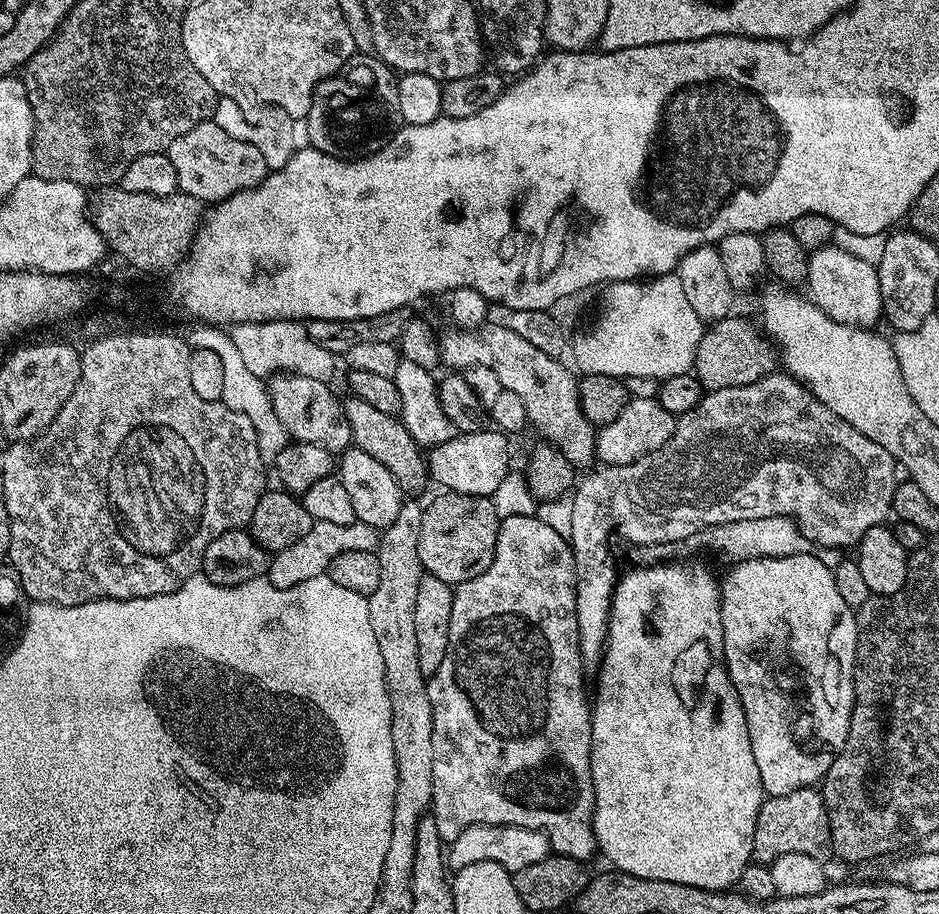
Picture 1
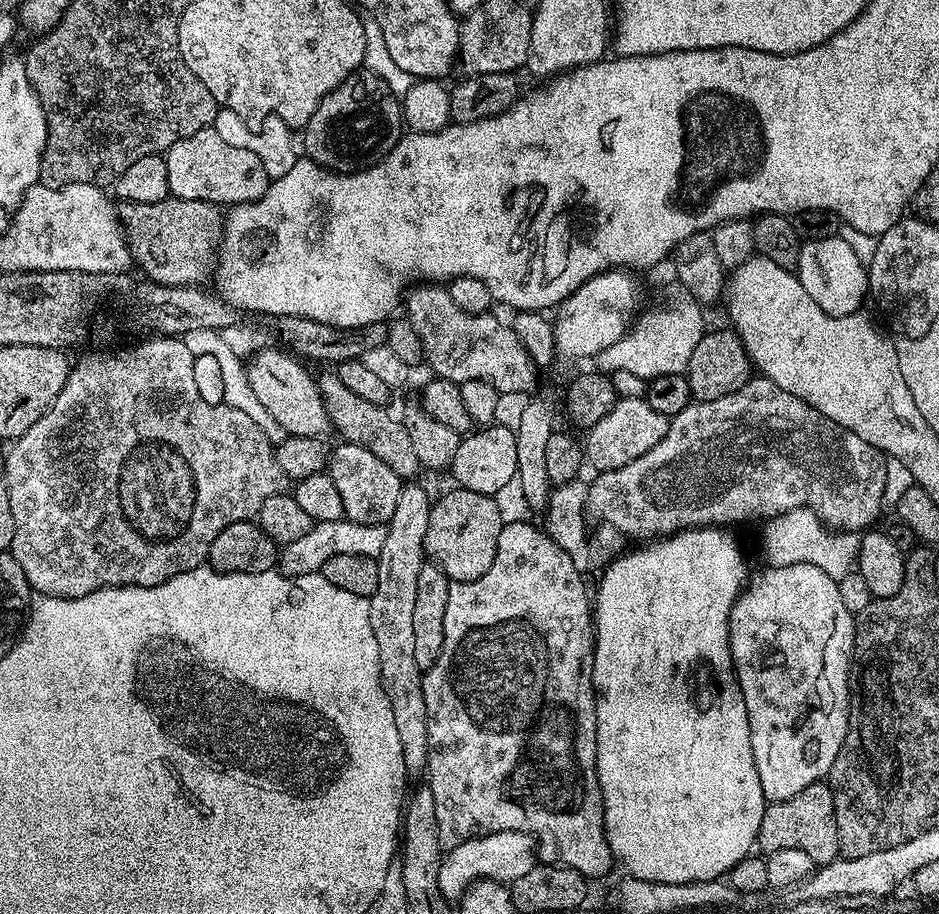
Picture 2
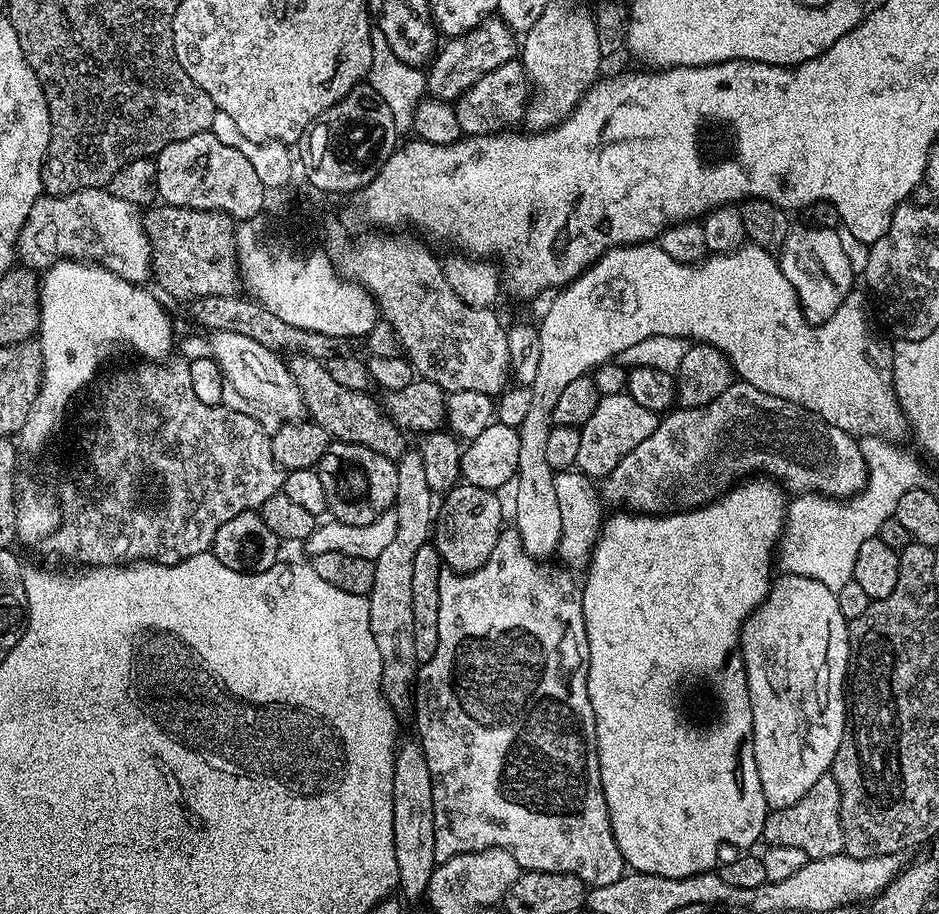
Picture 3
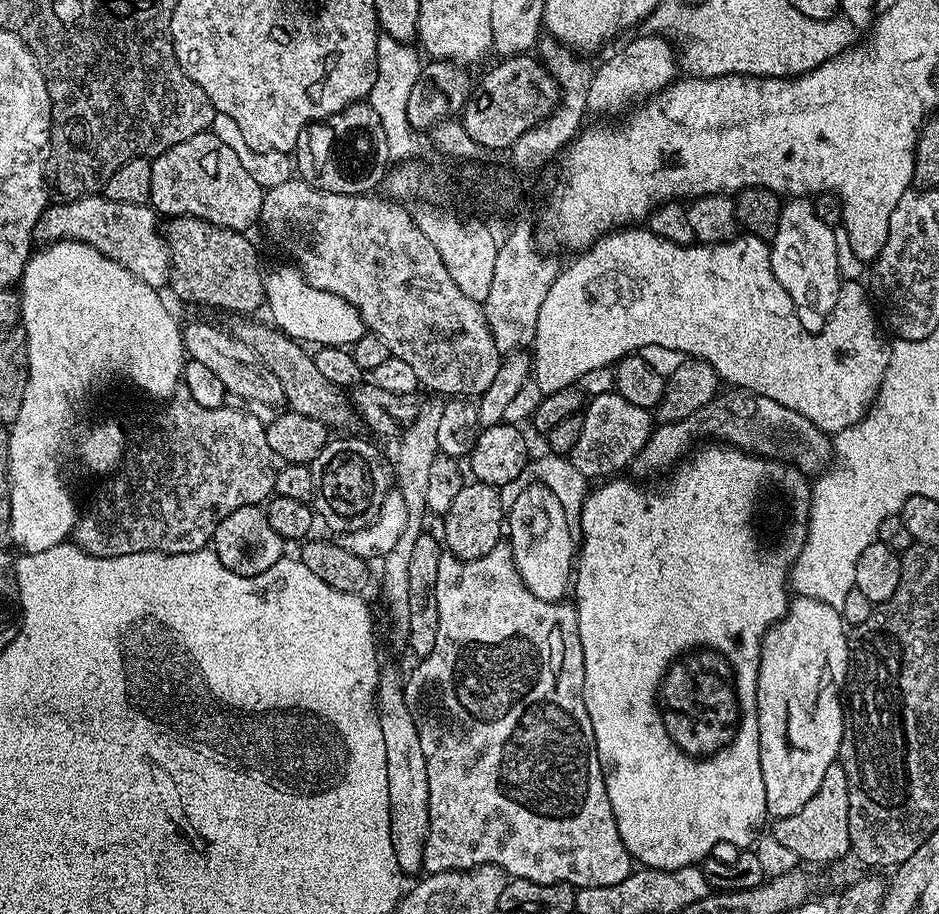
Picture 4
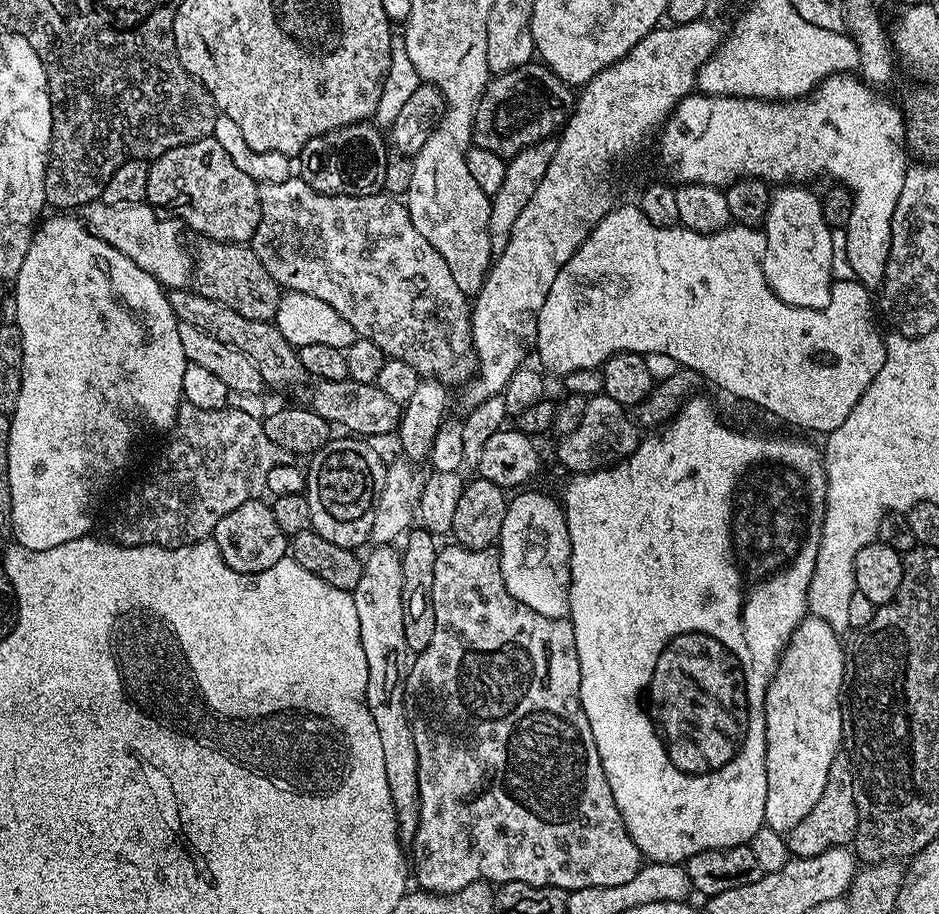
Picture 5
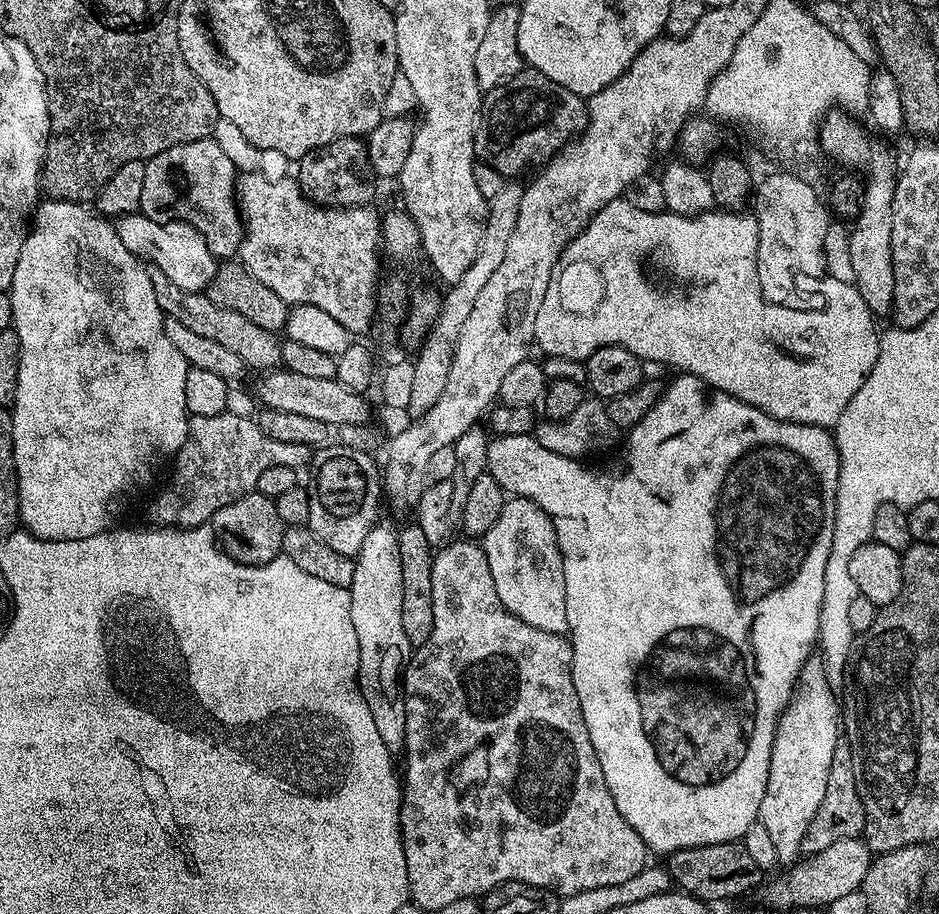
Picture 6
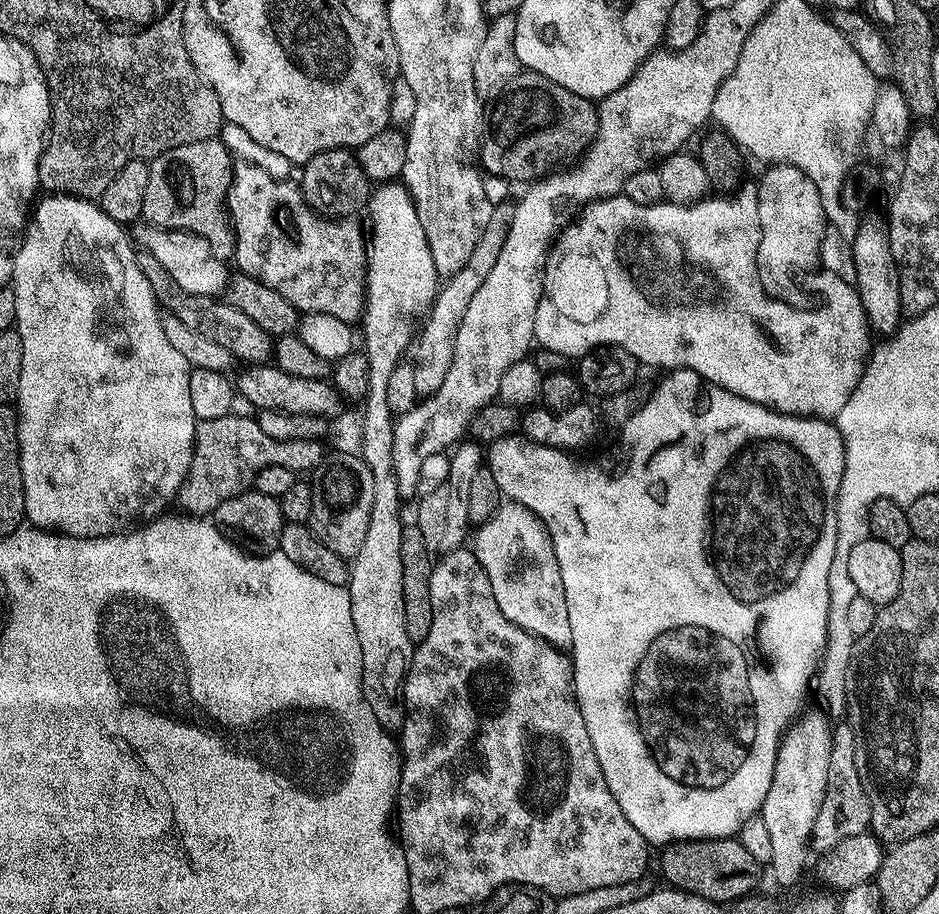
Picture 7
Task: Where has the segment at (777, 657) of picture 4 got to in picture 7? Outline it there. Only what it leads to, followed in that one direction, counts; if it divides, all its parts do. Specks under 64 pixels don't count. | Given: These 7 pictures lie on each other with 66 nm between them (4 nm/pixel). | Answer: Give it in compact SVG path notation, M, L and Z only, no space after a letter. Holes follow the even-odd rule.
M805 715L804 722L781 741L774 778L758 813L766 822L766 831L772 835L774 842L771 867L780 868L780 876L788 884L798 883L808 864L814 818L818 818L818 806L822 806L828 785L832 728L823 715L815 715Z

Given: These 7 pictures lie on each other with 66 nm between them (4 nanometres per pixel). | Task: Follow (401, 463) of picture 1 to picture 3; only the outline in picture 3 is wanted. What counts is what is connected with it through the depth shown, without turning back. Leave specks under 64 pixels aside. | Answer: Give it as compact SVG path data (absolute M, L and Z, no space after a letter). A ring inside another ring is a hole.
M294 356L287 361L287 366L302 394L307 415L318 426L322 426L322 430L326 430L329 438L342 444L361 444L393 462L404 455L405 429L399 428L389 419L381 405L371 400L367 391L350 390L349 387L334 382L333 375L322 360L309 356Z

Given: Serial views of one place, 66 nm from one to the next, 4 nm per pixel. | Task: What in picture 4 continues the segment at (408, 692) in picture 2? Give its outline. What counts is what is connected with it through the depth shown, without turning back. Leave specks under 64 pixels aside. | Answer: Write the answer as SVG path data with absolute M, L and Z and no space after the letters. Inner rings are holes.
M428 398L420 406L420 413L414 423L399 433L400 453L394 460L394 484L406 501L406 514L408 515L408 525L406 530L402 530L402 538L394 545L394 550L390 554L382 557L384 569L378 572L378 584L384 591L384 604L388 607L388 616L392 619L392 624L396 627L396 632L400 638L408 635L408 619L410 618L410 558L414 551L414 542L422 535L420 519L429 515L426 493L430 487L430 470L434 466L436 457L440 452L438 446L438 422L442 422L442 410L445 401L440 398Z

